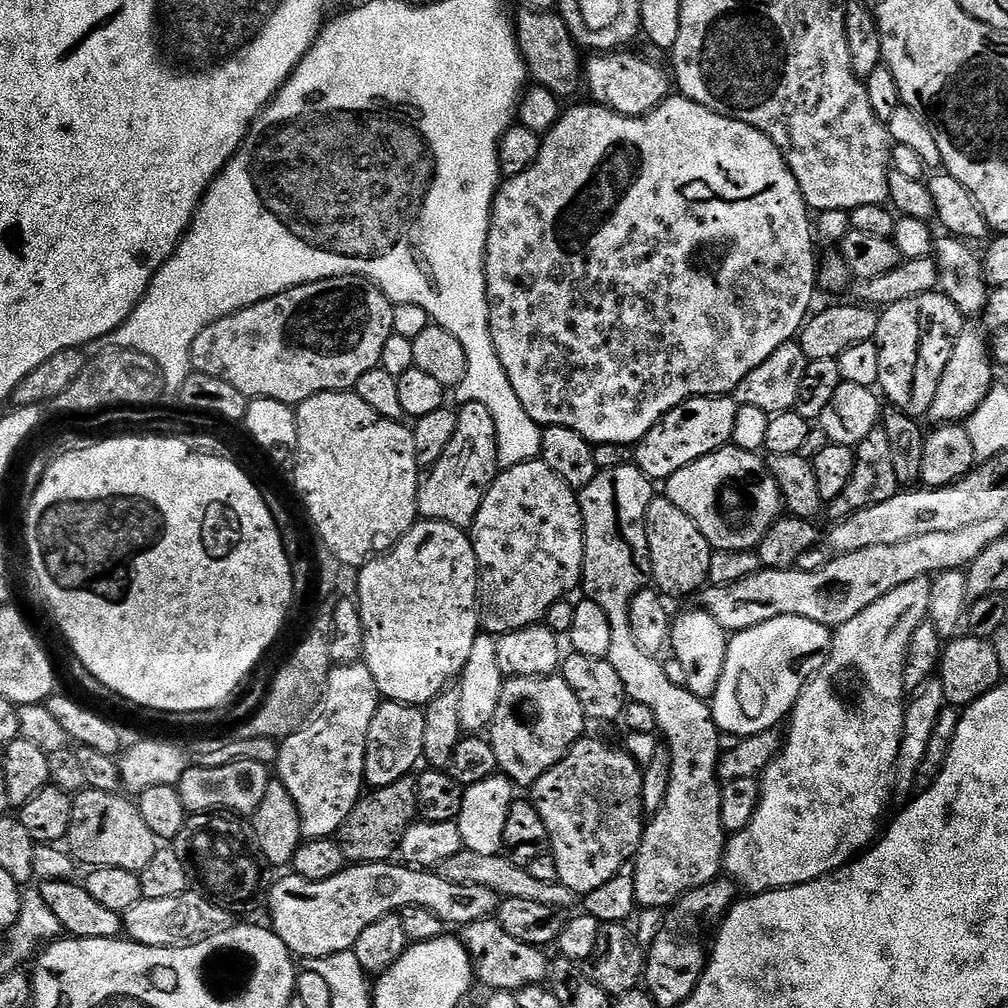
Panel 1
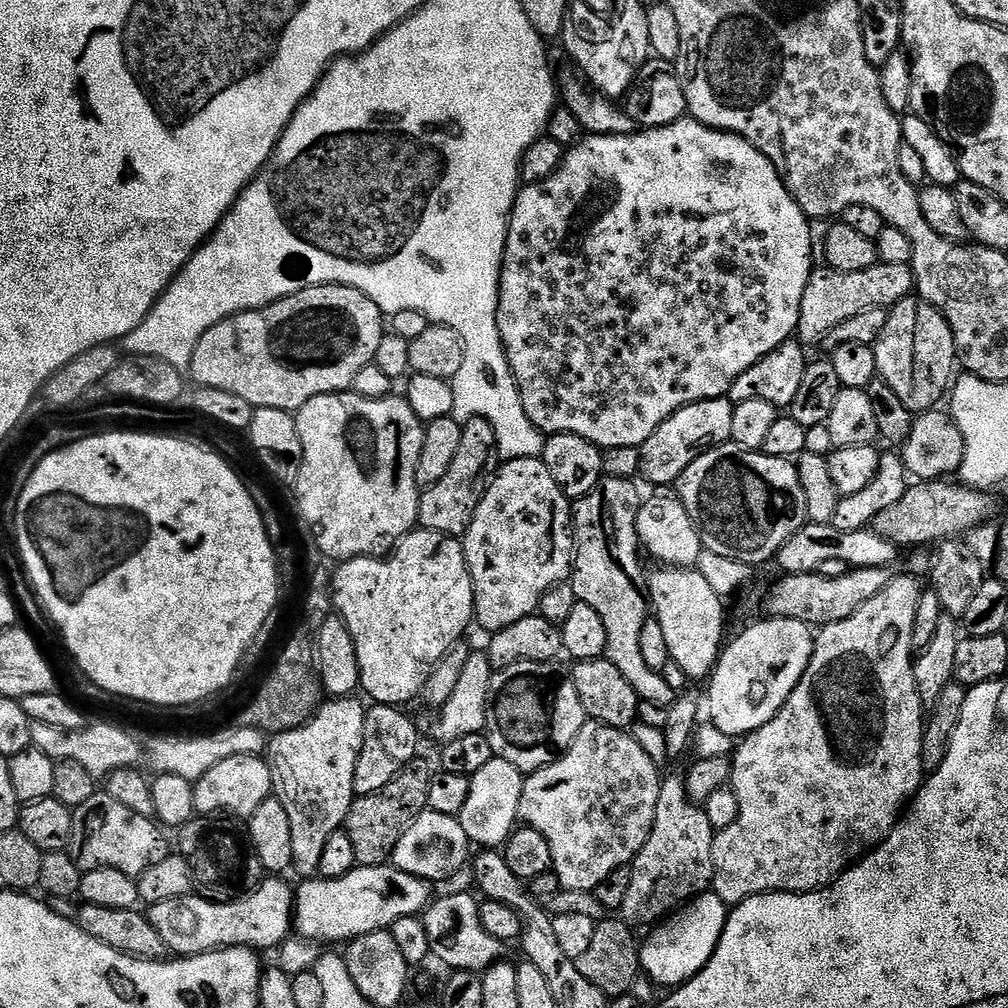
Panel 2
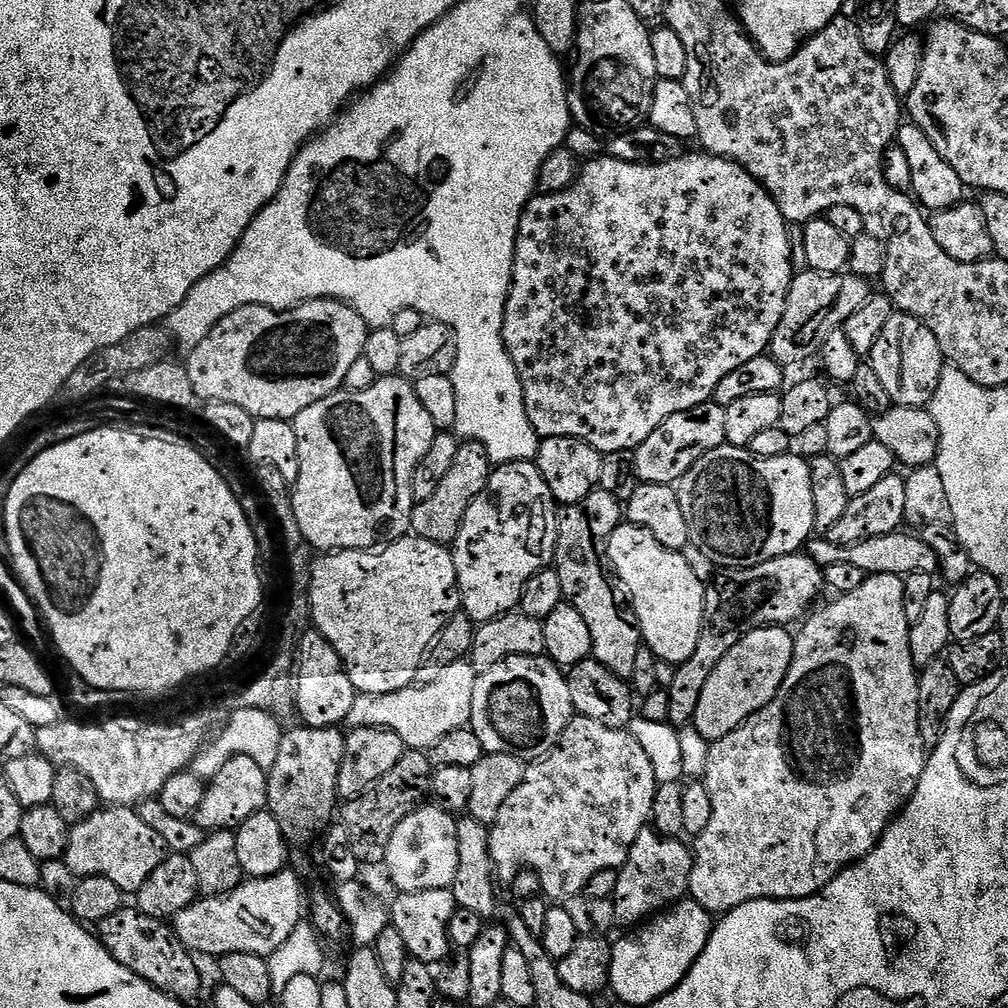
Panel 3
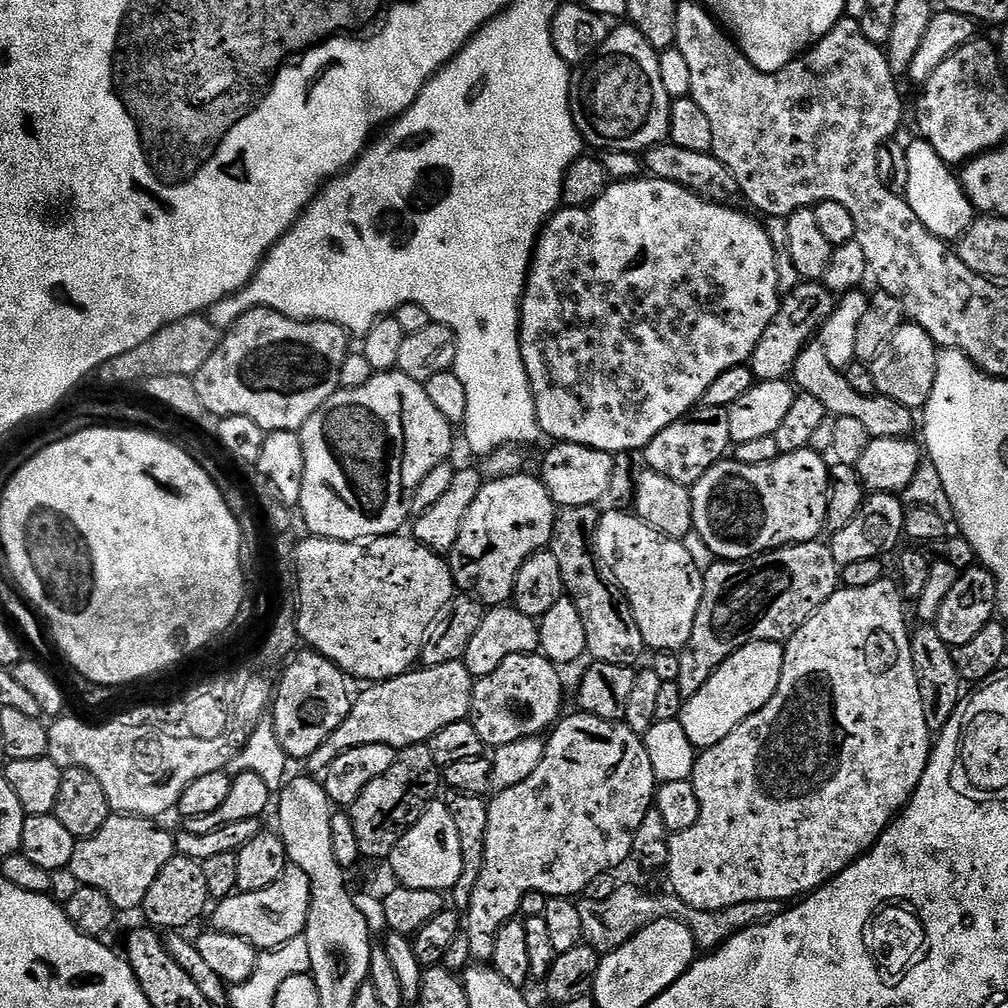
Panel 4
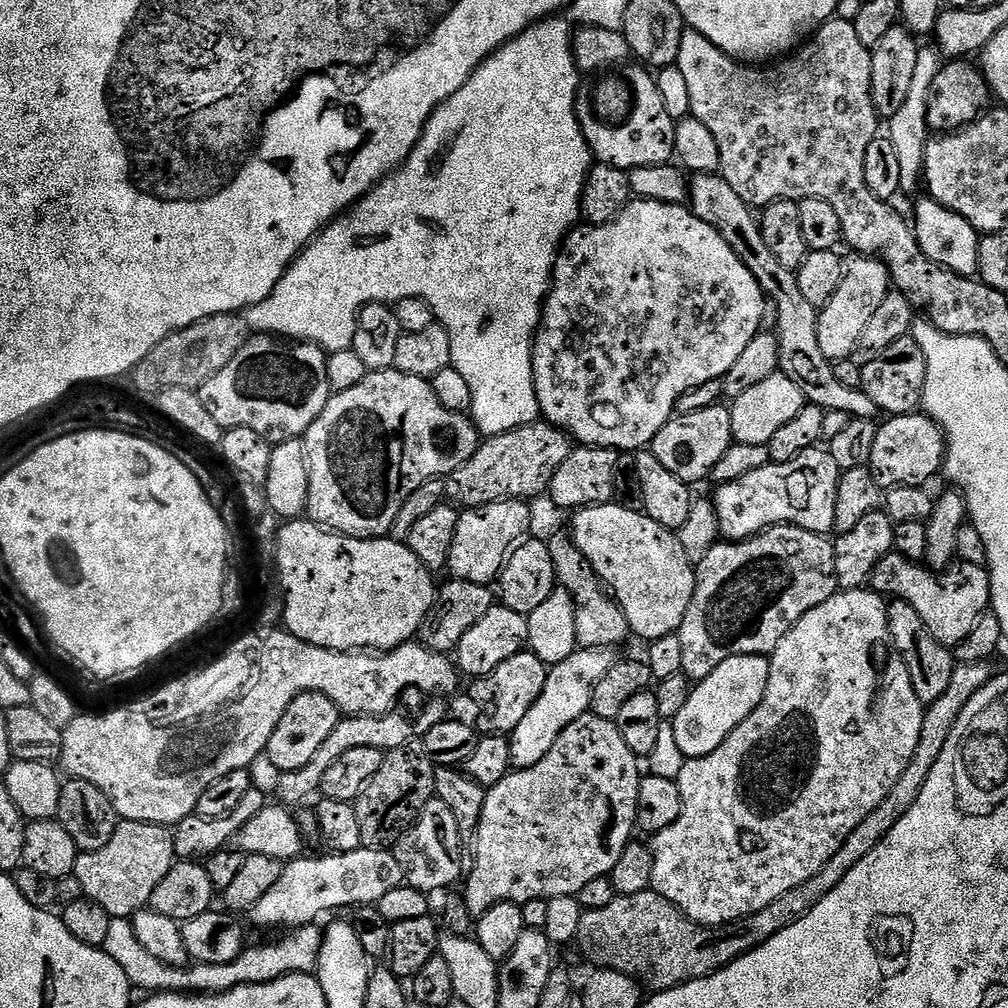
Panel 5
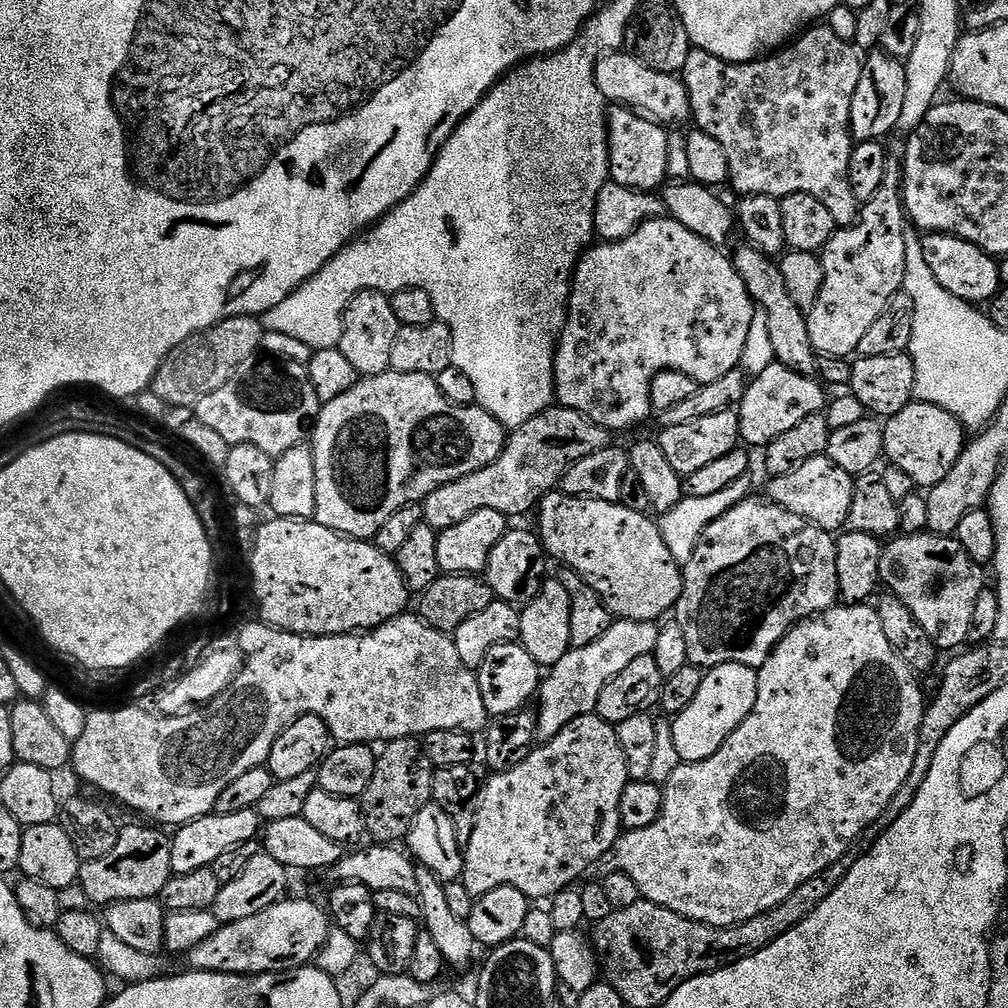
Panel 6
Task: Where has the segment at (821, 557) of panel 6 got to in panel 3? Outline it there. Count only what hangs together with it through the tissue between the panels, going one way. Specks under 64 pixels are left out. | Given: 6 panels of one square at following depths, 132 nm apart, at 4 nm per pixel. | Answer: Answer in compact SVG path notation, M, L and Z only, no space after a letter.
M807 554L779 556L758 566L717 571L704 594L704 629L698 638L698 646L687 662L673 671L672 682L666 688L670 698L668 723L680 730L683 724L691 725L695 721L702 686L706 686L718 662L722 662L746 634L759 628L792 626L792 623L803 621L813 607L811 604L825 588L824 569Z

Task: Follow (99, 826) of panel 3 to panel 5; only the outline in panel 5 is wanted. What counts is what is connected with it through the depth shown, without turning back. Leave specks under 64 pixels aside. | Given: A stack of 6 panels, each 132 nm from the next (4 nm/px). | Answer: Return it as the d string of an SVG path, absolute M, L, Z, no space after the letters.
M121 820L114 830L114 838L102 850L77 855L74 875L82 882L87 899L98 902L112 919L127 920L151 905L158 882L170 874L176 861L172 832L165 825Z

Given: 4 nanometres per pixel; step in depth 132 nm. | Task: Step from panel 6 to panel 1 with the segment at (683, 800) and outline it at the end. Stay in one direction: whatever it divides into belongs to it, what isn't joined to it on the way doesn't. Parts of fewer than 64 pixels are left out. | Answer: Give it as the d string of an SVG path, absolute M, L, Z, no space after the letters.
M929 577L914 578L914 582L906 582L906 586L898 586L898 590L890 590L890 594L886 594L882 598L878 598L878 602L866 606L866 610L862 610L862 614L858 614L858 618L850 618L850 622L841 624L839 628L835 629L832 638L832 652L828 656L828 660L822 666L822 670L818 670L809 678L807 686L804 687L802 694L796 699L796 705L791 710L790 719L787 721L789 724L788 728L786 727L784 747L770 762L768 769L759 777L760 801L754 810L754 818L750 818L750 822L741 832L733 832L727 837L723 871L739 887L741 884L746 890L745 893L774 892L777 888L793 888L799 884L809 884L818 878L829 876L831 872L843 868L857 854L863 853L877 839L882 828L880 819L884 816L888 795L893 795L894 792L894 773L904 733L904 709L906 707L904 663L910 646L910 638L914 638L914 630L918 630L918 626L929 619L931 586L932 580Z

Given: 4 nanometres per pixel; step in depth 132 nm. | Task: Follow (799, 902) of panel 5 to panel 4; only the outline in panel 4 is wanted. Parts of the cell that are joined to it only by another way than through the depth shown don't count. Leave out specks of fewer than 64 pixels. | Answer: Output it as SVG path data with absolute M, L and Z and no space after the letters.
M621 883L614 890L614 894L610 894L610 898L581 899L579 905L582 914L583 943L590 948L595 948L601 954L612 952L630 938L634 938L634 934L638 934L638 930L642 930L650 922L669 916L675 920L681 920L688 926L701 949L715 950L721 948L730 938L734 938L734 934L778 918L786 907L785 901L782 900L759 900L758 902L738 902L738 906L726 906L722 910L703 912L697 908L691 908L675 894L667 895L655 896L654 893L643 892L632 884Z

